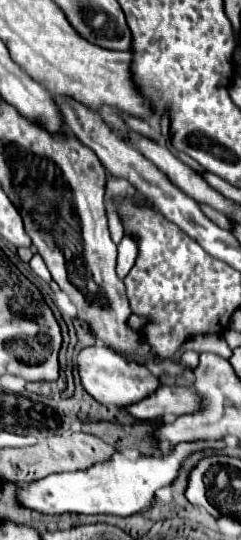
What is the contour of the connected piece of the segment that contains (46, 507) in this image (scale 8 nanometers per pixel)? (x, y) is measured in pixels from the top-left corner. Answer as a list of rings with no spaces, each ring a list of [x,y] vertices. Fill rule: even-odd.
[[[222,440],[214,442],[196,442],[180,444],[172,448],[166,456],[142,456],[136,462],[130,462],[124,454],[114,454],[112,460],[96,464],[82,472],[64,472],[52,474],[36,482],[16,486],[16,502],[22,508],[36,510],[40,514],[114,514],[114,516],[134,516],[148,510],[154,504],[154,492],[162,486],[170,486],[184,464],[184,460],[200,450],[220,450],[224,448]]]

